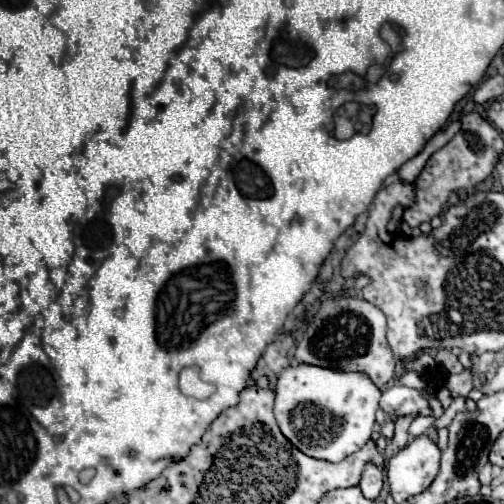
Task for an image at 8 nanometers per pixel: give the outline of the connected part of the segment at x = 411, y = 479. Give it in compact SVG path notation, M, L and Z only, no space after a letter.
M428 435L412 439L386 465L390 491L396 503L420 495L430 487L440 469L440 449Z

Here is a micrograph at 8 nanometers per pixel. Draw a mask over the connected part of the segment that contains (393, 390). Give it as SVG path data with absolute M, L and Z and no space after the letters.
M392 385L382 393L380 407L390 417L428 417L432 415L432 409L428 405L428 399L424 391L404 387L404 385Z

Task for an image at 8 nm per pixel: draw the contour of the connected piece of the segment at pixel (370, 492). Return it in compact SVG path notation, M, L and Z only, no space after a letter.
M368 463L368 467L362 473L362 481L360 481L358 487L360 487L360 491L364 493L366 499L374 501L382 491L382 481L384 481L382 471L378 467L372 467L372 463Z

